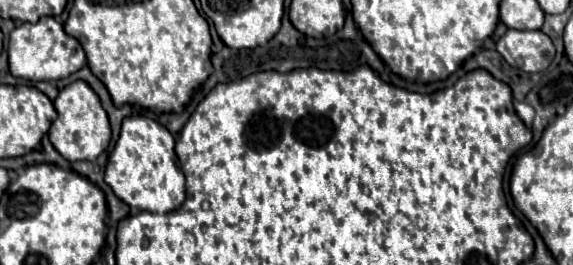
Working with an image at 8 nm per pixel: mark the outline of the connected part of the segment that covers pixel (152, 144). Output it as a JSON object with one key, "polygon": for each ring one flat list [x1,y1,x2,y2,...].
{"polygon":[[132,115,122,121,120,139,108,157,104,181,118,199,140,211,168,213,184,203,184,173,174,153,172,133,150,117]]}

